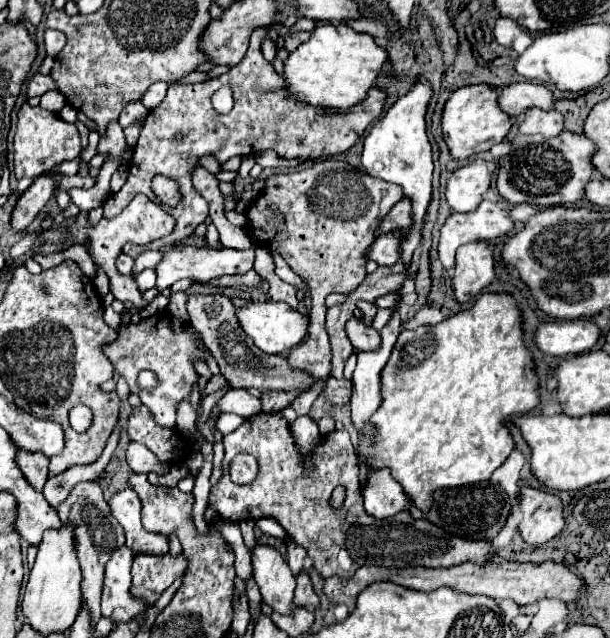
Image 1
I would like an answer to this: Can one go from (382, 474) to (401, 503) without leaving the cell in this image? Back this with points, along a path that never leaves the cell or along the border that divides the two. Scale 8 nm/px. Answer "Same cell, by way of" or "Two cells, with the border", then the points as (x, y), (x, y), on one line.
Same cell, by way of (390, 489)

